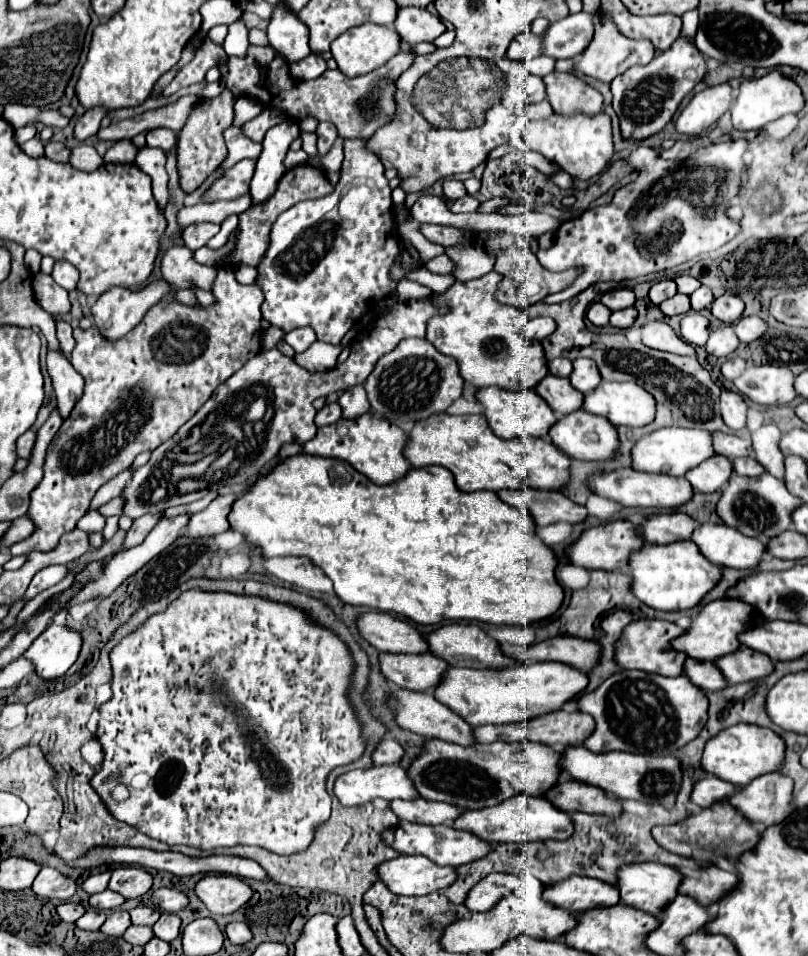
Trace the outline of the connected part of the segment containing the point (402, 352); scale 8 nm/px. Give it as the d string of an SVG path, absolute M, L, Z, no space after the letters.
M421 338L401 340L397 348L385 354L369 378L365 380L365 390L369 396L369 404L375 412L379 412L385 420L395 424L403 422L419 422L433 414L445 412L449 404L453 404L463 394L463 378L459 374L459 366L453 358L435 350L435 346Z

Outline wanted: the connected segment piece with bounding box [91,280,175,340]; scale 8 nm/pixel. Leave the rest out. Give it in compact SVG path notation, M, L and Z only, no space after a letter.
M159 280L159 282L151 282L147 284L143 290L129 290L129 288L111 288L105 296L99 296L97 302L93 304L91 308L91 316L93 316L93 322L95 326L99 328L101 336L105 340L121 340L127 332L131 332L145 316L145 312L161 298L165 296L167 292L171 292L175 286L171 286L169 282L165 280Z

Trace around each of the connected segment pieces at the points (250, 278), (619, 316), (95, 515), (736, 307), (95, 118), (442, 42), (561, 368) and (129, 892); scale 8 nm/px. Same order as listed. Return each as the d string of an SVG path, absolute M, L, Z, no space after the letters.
M236 266L234 268L235 277L238 282L244 285L256 283L258 276L258 271L256 268L251 268L251 266Z
M625 308L625 310L617 310L611 314L611 326L615 328L629 328L633 326L637 318L637 310L635 308Z
M91 510L77 522L77 527L88 532L100 532L102 531L102 526L101 524L96 524L97 520L98 523L104 523L105 526L106 518L101 516L97 510Z
M723 294L711 304L711 314L725 324L735 324L743 314L743 300L735 294Z
M95 106L95 108L89 108L75 124L75 138L77 140L85 140L89 136L93 136L99 126L101 126L101 120L103 116L107 116L107 110L101 108L101 106Z
M447 24L447 30L445 30L441 36L437 36L431 44L435 44L437 48L449 48L449 46L453 44L453 36L455 36L453 26L449 26L449 24Z
M555 358L555 360L549 360L549 372L555 374L555 376L569 378L569 374L573 372L573 362L567 360L567 358Z
M119 866L111 872L109 888L125 898L139 898L151 888L151 874L139 866Z

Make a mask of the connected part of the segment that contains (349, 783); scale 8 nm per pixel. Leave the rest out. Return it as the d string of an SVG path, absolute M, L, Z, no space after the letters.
M373 766L369 770L353 770L337 778L335 796L343 806L361 806L375 798L391 800L415 800L419 798L405 768Z

